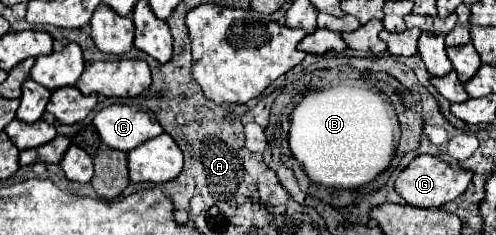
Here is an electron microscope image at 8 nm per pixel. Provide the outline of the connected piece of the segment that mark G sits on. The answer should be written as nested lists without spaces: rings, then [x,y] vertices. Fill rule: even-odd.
[[[417,155],[407,169],[403,169],[395,181],[395,191],[409,203],[415,207],[425,207],[425,209],[435,209],[441,207],[449,201],[453,201],[455,197],[459,197],[471,183],[473,173],[469,169],[463,167],[451,167],[449,163],[445,163],[439,157],[433,155]]]

